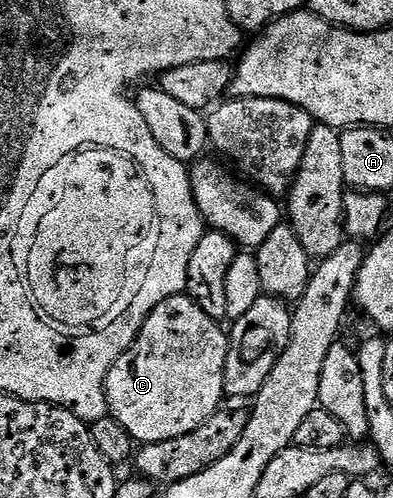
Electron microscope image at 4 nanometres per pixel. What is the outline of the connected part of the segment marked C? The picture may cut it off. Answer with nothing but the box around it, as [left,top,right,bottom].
[104,295,228,445]

